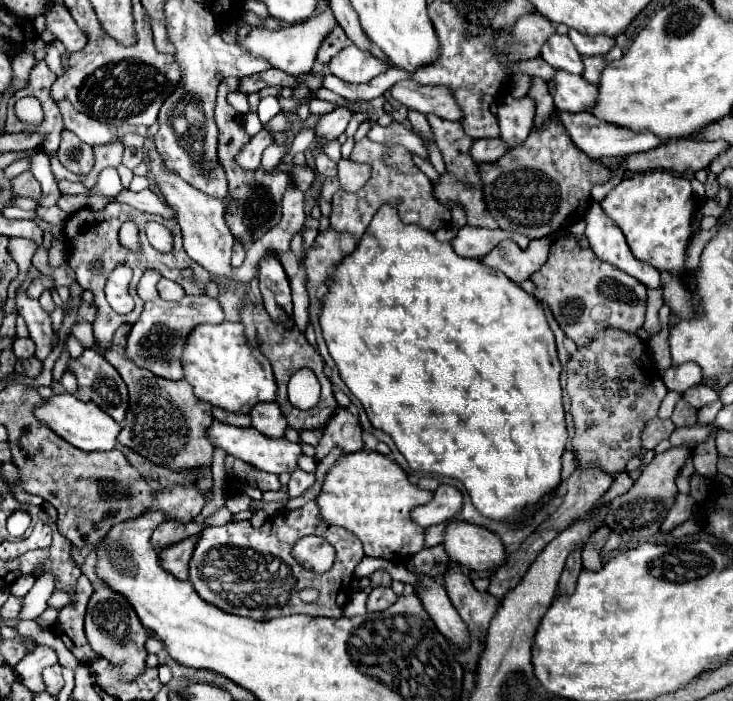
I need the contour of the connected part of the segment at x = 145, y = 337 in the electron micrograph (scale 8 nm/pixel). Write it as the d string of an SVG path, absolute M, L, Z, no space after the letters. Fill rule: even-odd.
M185 296L181 302L165 302L161 298L149 300L143 306L139 320L131 326L127 336L125 356L139 368L153 372L155 376L165 376L167 380L183 378L183 344L187 340L187 332L199 324L221 324L223 310L219 302L211 296Z

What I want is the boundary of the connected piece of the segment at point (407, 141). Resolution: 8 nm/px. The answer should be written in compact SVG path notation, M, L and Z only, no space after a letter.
M393 122L389 126L379 126L375 124L371 128L371 132L367 134L367 138L379 142L379 144L385 144L385 146L405 146L409 152L421 156L421 158L427 158L427 150L423 148L423 142L417 134L409 132L403 124L399 122Z

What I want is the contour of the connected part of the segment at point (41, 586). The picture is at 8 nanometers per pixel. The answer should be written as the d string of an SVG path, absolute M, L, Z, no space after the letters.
M43 574L41 578L37 578L37 582L29 590L29 594L23 598L23 610L19 612L19 616L12 620L3 619L2 624L12 628L20 620L37 618L47 608L47 600L49 600L51 592L53 592L53 576L51 574Z

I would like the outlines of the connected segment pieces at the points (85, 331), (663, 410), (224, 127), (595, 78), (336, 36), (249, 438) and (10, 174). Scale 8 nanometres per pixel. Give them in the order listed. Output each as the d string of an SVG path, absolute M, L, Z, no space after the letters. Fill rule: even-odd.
M88 322L76 323L71 333L79 339L84 348L92 348L94 345L93 326Z
M667 392L665 400L663 400L661 408L659 408L659 418L669 418L669 416L671 416L671 412L673 412L675 402L679 400L679 396L681 396L681 394L677 394L677 392Z
M235 78L223 80L219 86L217 108L215 108L215 122L219 126L219 160L227 170L227 174L239 172L235 168L235 156L251 140L251 136L245 132L245 116L235 112L227 102L227 94L237 90L239 90L239 80Z
M615 46L611 52L607 52L605 56L591 56L591 58L583 58L585 62L585 72L583 72L583 78L591 84L599 84L599 76L603 72L603 68L607 68L607 64L619 60L623 56L623 50L619 46Z
M337 26L325 40L323 40L323 44L321 44L321 48L319 48L319 54L317 54L317 60L319 62L323 62L323 64L327 64L337 52L341 52L343 48L347 48L351 44L351 40L345 36L345 32Z
M213 422L207 436L209 436L209 440L215 448L223 448L227 454L231 454L231 456L235 456L243 462L249 462L249 464L253 464L255 468L259 468L263 472L271 472L271 474L277 474L277 476L283 474L283 472L287 472L287 474L295 472L295 468L299 468L297 460L303 454L299 444L293 444L285 438L277 438L277 440L267 438L261 432L257 432L255 428L237 428L237 426Z
M23 158L23 160L17 160L17 162L13 162L11 166L7 166L7 168L5 168L5 176L7 176L7 178L17 178L19 174L27 172L29 168L31 168L31 160L29 160L29 158Z

